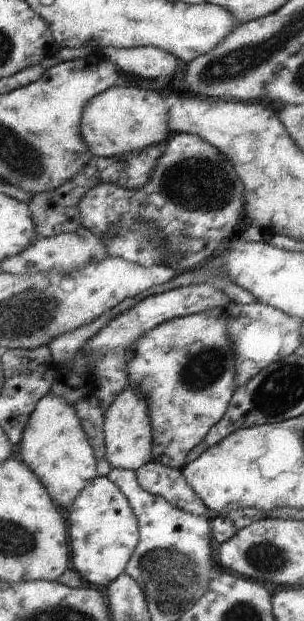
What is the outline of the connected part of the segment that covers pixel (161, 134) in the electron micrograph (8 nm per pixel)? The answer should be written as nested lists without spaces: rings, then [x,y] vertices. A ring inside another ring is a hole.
[[[119,83],[84,105],[80,133],[93,156],[118,157],[168,141],[168,111],[170,108],[158,91]]]

